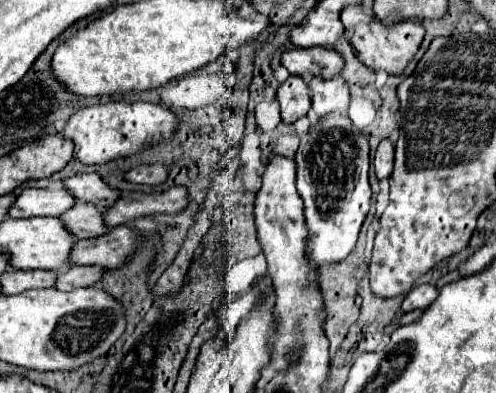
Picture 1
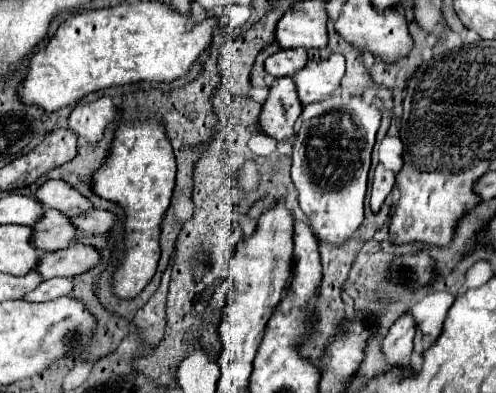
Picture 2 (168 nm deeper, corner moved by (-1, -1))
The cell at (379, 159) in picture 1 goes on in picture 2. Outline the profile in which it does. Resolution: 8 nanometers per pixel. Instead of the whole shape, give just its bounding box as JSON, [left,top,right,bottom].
[370,163,396,213]

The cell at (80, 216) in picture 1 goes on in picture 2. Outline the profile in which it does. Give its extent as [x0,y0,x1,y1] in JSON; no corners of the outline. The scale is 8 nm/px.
[34,209,78,251]

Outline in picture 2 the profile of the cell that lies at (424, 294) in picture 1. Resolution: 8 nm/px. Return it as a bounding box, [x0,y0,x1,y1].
[382,313,416,369]

